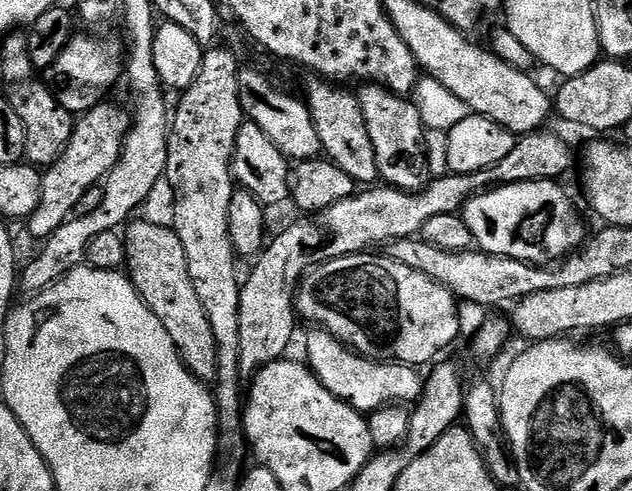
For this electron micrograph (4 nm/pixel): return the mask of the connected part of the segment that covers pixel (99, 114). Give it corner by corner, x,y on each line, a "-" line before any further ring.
103,103
81,114
74,122
68,147
42,173
40,207
28,218
28,230
35,239
47,239
66,221
75,216
84,191
101,186
116,167
125,145
126,133
131,127
131,114
118,105

